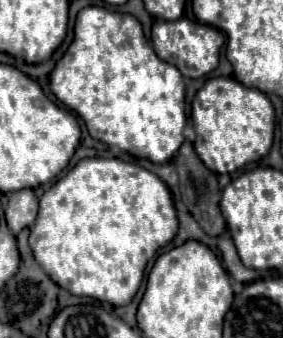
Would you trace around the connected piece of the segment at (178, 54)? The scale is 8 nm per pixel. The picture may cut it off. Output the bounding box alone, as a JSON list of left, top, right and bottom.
[151,18,223,78]

